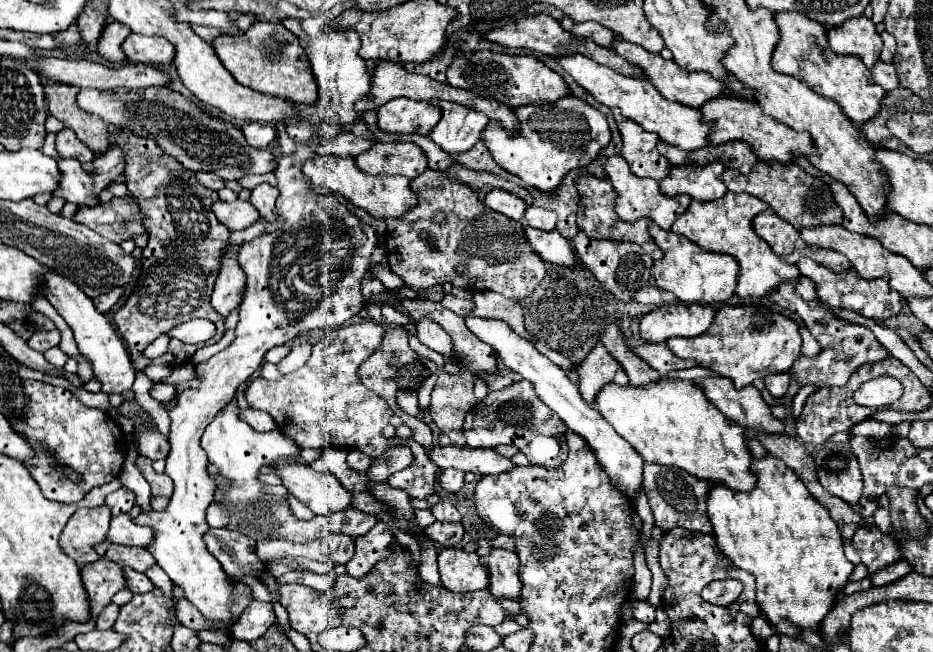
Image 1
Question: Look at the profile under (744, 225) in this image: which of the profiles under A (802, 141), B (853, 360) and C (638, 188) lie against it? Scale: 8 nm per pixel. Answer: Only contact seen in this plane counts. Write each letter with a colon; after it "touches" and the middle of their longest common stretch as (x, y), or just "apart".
A: apart
B: touches (782, 283)
C: touches (680, 214)

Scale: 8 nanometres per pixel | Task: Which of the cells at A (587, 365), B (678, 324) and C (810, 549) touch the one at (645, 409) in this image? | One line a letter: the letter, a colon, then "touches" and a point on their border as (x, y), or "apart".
A: touches (605, 384)
B: apart
C: touches (740, 490)

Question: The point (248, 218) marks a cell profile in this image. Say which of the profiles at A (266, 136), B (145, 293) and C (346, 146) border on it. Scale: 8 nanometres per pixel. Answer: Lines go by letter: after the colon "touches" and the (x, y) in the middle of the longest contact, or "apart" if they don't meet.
A: apart
B: touches (218, 218)
C: apart

